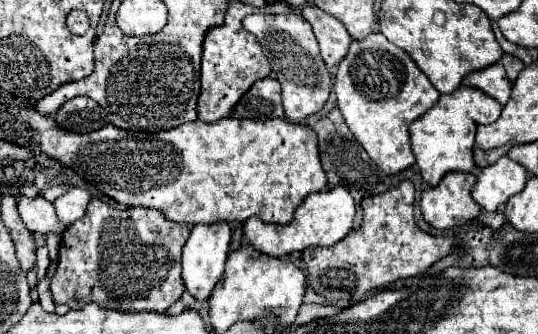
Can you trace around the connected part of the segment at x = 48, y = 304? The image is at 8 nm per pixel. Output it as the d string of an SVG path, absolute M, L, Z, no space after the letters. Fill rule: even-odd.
M40 287L38 295L40 295L40 305L42 305L42 309L48 311L48 313L54 313L54 307L56 307L56 305L54 305L54 301L52 301L50 289L48 289L48 287Z

